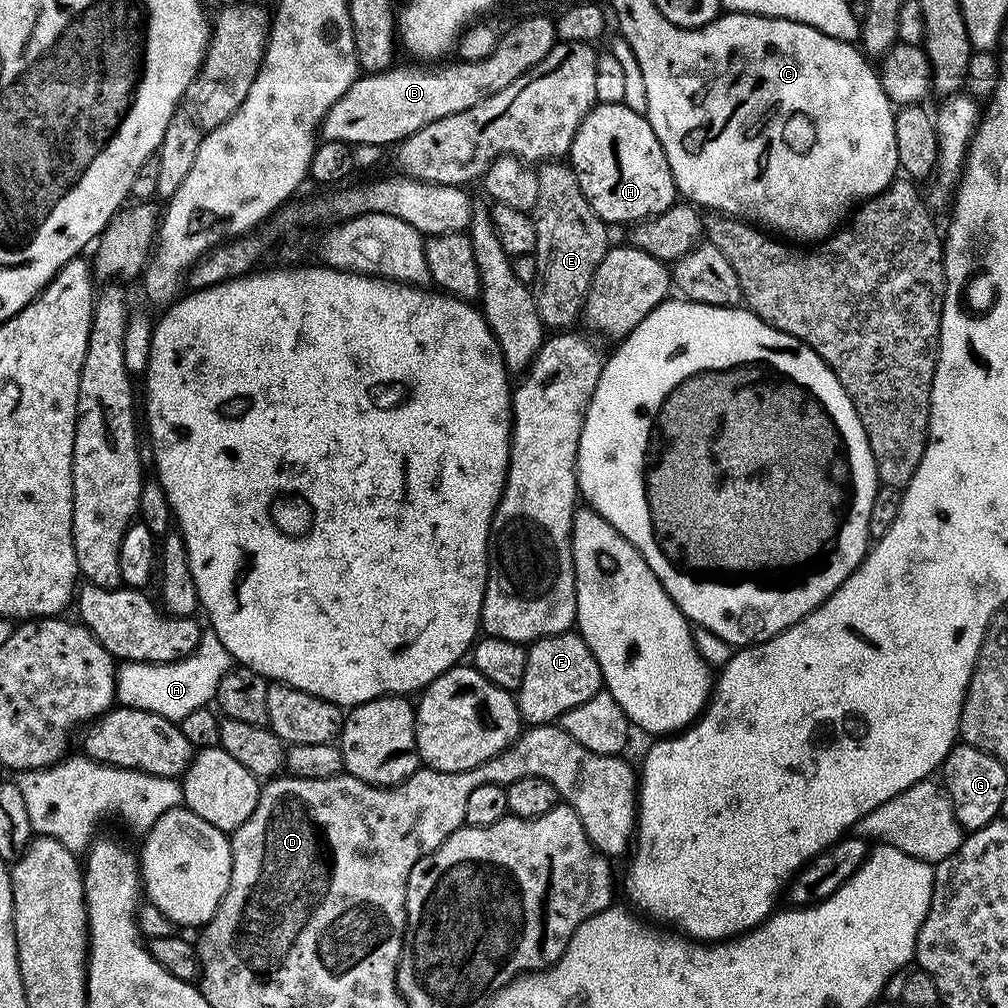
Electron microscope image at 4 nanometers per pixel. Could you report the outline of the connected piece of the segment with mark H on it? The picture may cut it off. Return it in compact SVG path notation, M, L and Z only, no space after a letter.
M597 103L595 108L590 109L582 126L578 128L578 134L574 136L570 167L578 178L578 186L582 186L582 194L586 194L586 202L590 202L594 214L598 214L598 218L609 226L639 224L641 220L649 220L652 216L662 214L678 200L670 162L666 162L666 154L647 115L630 110L624 103Z

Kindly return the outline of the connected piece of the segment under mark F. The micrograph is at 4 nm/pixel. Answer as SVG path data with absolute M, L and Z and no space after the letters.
M569 630L557 636L534 640L527 649L526 675L522 677L519 692L515 693L520 718L525 725L559 721L566 710L574 710L574 706L590 702L590 698L602 690L600 667L579 631Z

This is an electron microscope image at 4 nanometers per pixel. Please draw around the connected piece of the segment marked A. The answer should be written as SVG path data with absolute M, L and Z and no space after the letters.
M211 628L200 636L194 654L176 663L149 664L147 661L123 661L117 667L116 699L127 708L156 713L179 723L194 710L207 707L216 697L218 684L234 666L232 655Z

